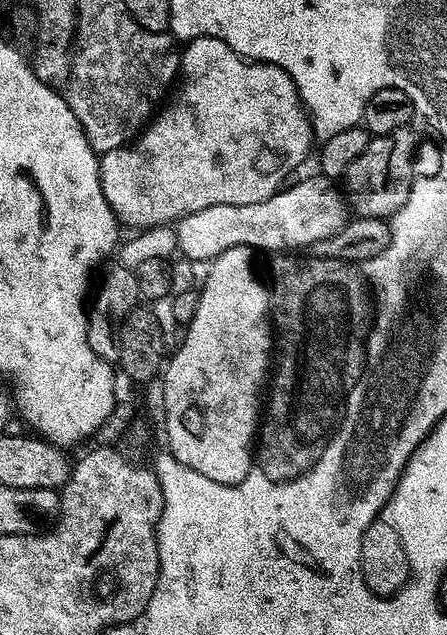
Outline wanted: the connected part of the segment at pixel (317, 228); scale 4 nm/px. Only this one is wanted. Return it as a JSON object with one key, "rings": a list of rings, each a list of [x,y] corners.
{"rings":[[[314,174],[309,178],[304,177],[295,185],[280,189],[269,199],[257,203],[233,204],[218,203],[204,210],[194,211],[193,214],[184,216],[176,223],[178,251],[184,253],[191,260],[204,260],[204,262],[215,259],[229,248],[250,247],[263,248],[268,252],[283,252],[289,246],[303,248],[312,246],[317,241],[327,239],[345,227],[349,219],[349,211],[340,192],[335,188],[336,184],[330,177],[322,174]]]}

